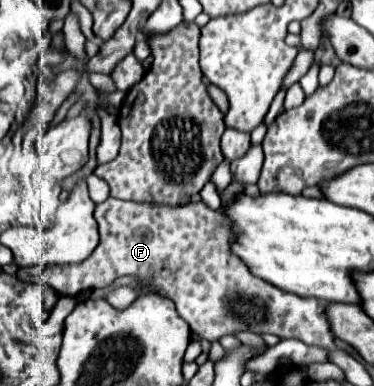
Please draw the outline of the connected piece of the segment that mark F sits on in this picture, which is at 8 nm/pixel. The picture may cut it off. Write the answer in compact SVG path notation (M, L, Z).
M109 197L95 207L95 219L99 225L99 245L95 251L81 263L71 265L51 265L51 267L21 267L17 277L27 283L43 283L55 289L59 295L75 297L81 291L105 289L117 277L133 275L141 285L151 285L153 291L171 299L177 305L177 313L189 323L191 331L207 341L219 341L223 335L235 335L239 331L253 331L257 335L273 333L281 339L299 339L307 345L327 347L331 351L331 361L341 361L343 351L333 345L333 333L325 319L325 305L313 297L297 297L285 293L275 285L251 275L241 259L237 259L229 247L233 237L229 235L229 225L219 211L209 209L203 201L185 203L179 207L155 205L155 203L137 203L121 201Z

